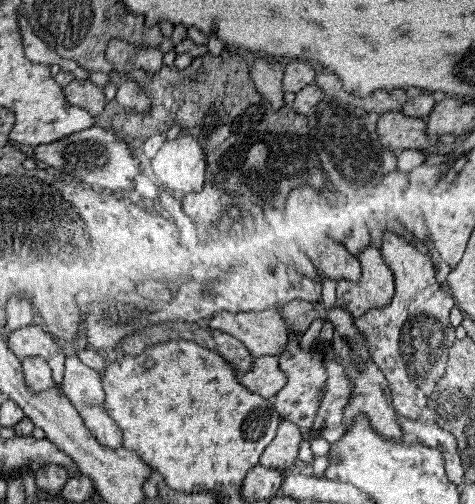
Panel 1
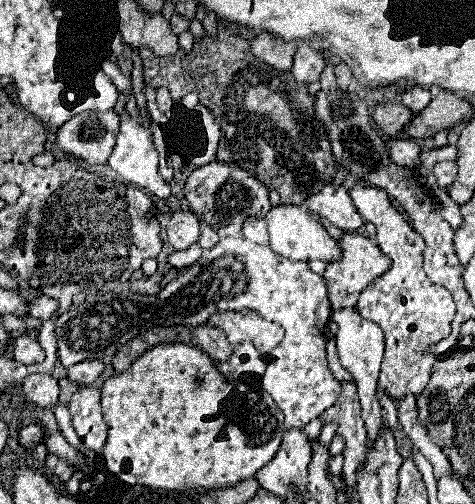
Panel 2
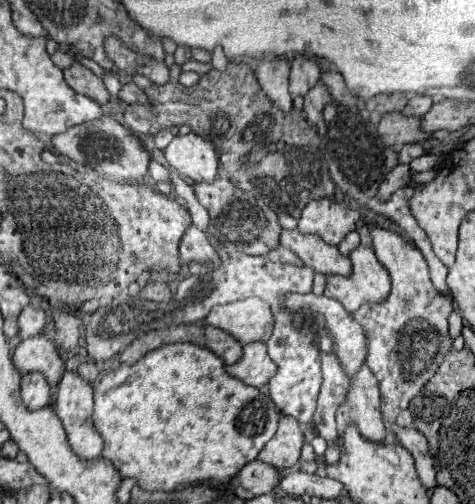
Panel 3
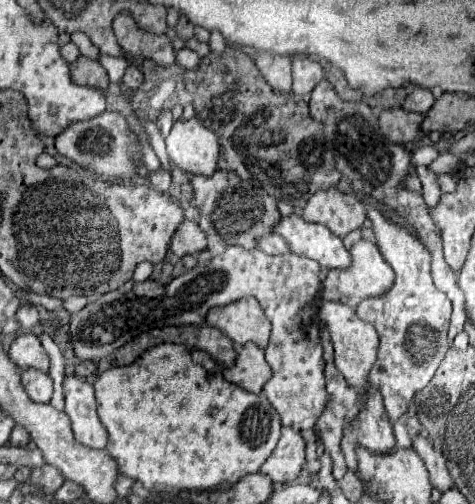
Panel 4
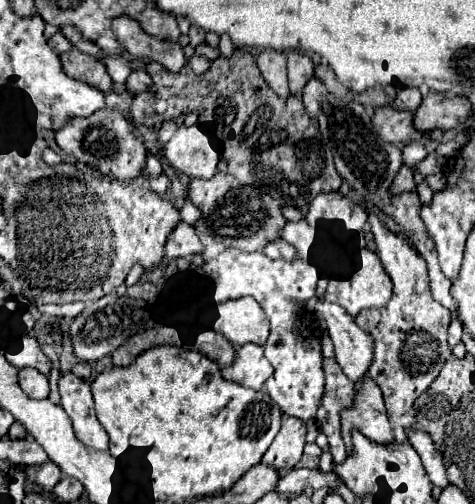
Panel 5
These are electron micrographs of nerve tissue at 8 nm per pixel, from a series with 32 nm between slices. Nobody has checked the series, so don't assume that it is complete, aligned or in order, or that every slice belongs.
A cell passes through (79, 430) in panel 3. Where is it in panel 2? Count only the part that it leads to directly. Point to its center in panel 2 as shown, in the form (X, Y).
(87, 420)

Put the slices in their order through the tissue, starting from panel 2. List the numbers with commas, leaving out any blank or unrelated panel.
2, 4, 5, 3, 1

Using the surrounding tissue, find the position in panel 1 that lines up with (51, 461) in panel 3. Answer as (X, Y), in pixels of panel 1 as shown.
(69, 440)

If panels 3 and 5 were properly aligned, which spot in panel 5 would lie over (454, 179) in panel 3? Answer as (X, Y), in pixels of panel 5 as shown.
(459, 185)

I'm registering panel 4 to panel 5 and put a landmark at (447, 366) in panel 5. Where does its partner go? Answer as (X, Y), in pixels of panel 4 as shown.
(449, 358)

